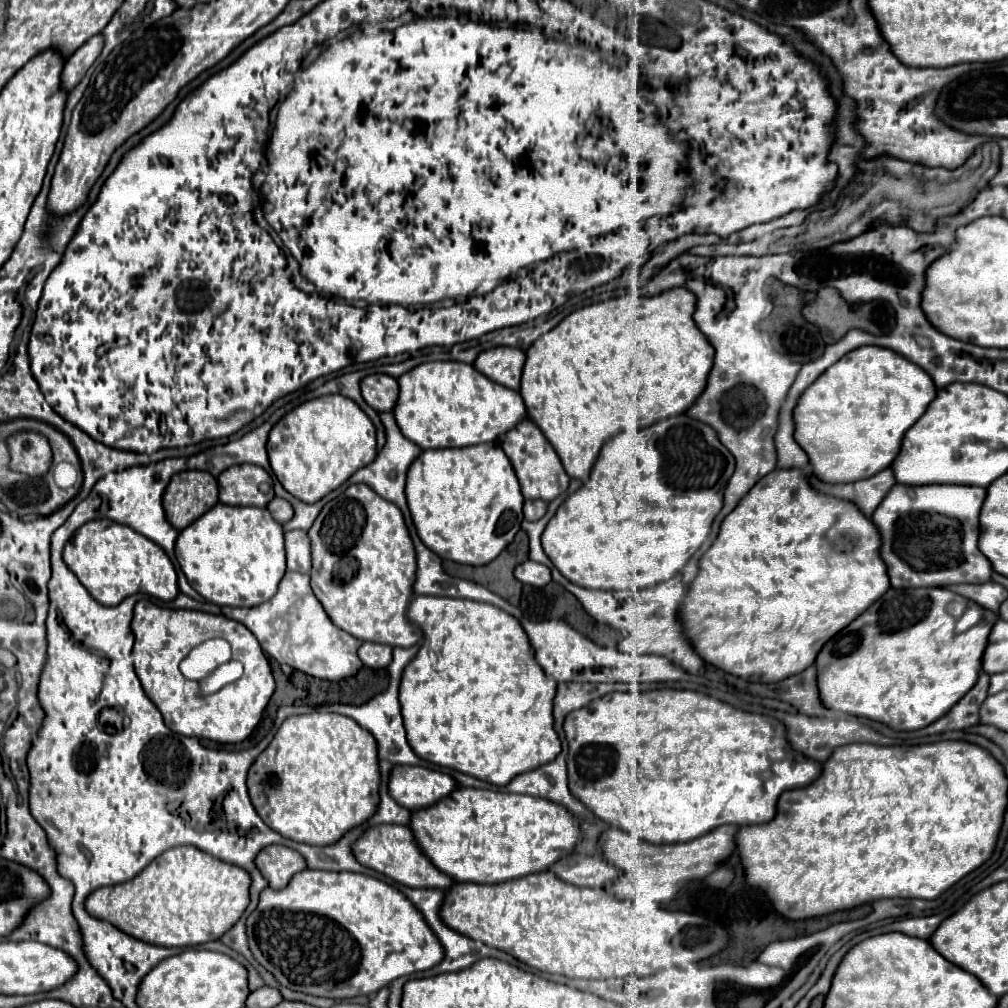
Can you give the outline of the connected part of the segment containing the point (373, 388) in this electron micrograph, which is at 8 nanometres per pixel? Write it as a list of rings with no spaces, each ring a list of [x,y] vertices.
[[[378,373],[362,379],[362,397],[378,413],[392,411],[398,403],[398,395],[400,395],[398,381],[390,375]]]

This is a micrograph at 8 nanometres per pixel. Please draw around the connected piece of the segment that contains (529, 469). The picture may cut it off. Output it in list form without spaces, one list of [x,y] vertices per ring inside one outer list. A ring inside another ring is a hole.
[[[524,419],[522,423],[518,423],[518,427],[514,427],[514,431],[508,431],[508,433],[500,435],[498,443],[504,449],[504,453],[508,455],[510,463],[516,471],[516,477],[520,481],[524,499],[552,501],[568,489],[570,477],[566,475],[560,457],[556,455],[554,447],[548,443],[544,433],[536,427],[536,423],[532,419]]]

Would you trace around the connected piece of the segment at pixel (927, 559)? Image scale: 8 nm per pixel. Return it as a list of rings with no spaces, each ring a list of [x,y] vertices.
[[[896,483],[872,515],[872,521],[882,535],[882,559],[888,567],[890,585],[894,589],[904,589],[990,581],[992,565],[978,549],[978,515],[984,497],[984,487],[914,487]]]

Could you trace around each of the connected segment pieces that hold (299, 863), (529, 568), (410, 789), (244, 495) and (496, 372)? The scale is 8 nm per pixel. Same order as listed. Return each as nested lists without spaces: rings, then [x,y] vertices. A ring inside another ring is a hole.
[[[268,845],[256,857],[256,865],[260,867],[272,889],[284,889],[296,873],[308,867],[306,859],[298,851],[284,845]]]
[[[524,561],[514,569],[514,575],[520,583],[532,585],[532,587],[546,587],[552,581],[550,569],[536,561]]]
[[[394,767],[390,775],[390,795],[410,811],[418,811],[420,807],[430,807],[450,795],[458,787],[458,783],[440,771],[432,771],[426,767]]]
[[[236,465],[218,477],[220,501],[226,505],[268,507],[274,499],[272,477],[258,465]]]
[[[494,347],[478,355],[474,367],[484,373],[492,381],[500,381],[500,385],[518,391],[522,369],[526,363],[526,353],[516,347]]]

